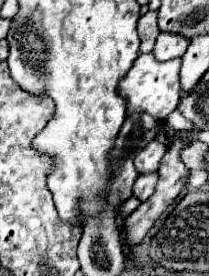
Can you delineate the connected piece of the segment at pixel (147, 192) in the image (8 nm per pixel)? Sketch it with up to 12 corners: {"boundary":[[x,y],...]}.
{"boundary":[[158,172],[140,174],[134,196],[148,200],[156,190]]}

